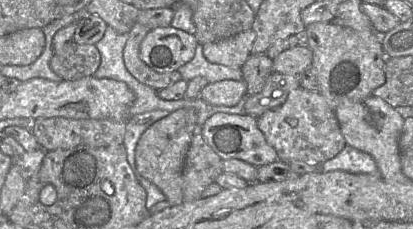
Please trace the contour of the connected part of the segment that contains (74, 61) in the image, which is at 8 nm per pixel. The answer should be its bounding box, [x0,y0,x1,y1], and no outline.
[51,44,101,80]

